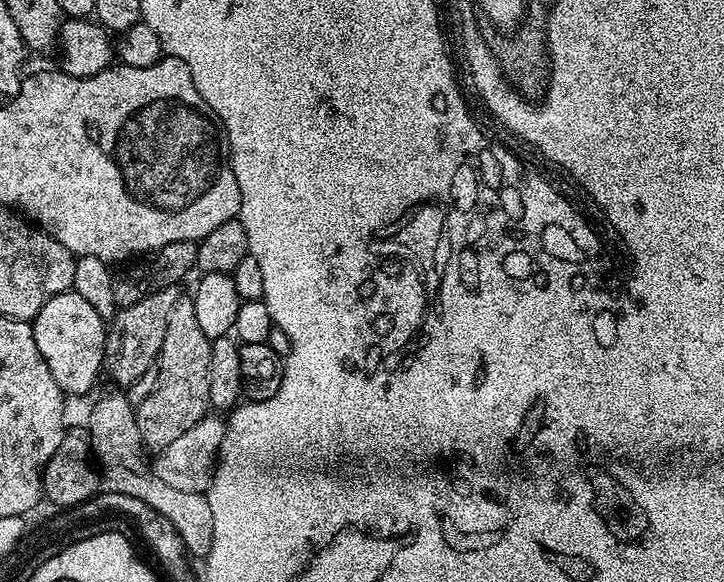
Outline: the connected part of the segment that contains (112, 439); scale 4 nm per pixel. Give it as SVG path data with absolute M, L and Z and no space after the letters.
M115 391L106 393L89 410L86 421L88 439L92 441L92 454L102 477L103 487L110 492L130 494L130 498L138 498L138 502L146 502L150 510L172 524L172 529L180 535L189 557L207 557L214 542L214 513L210 511L207 495L202 492L190 494L186 490L174 490L174 486L169 486L162 478L158 478L155 467L140 457L142 441L136 421L136 409L123 391Z

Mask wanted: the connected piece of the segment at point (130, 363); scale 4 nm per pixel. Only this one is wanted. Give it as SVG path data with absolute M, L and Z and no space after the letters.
M175 287L160 289L156 293L144 296L133 305L126 305L111 317L110 327L104 342L104 363L106 372L117 380L121 389L128 389L146 370L154 367L162 350L162 338L166 338L166 322L170 319L170 310L182 299Z

